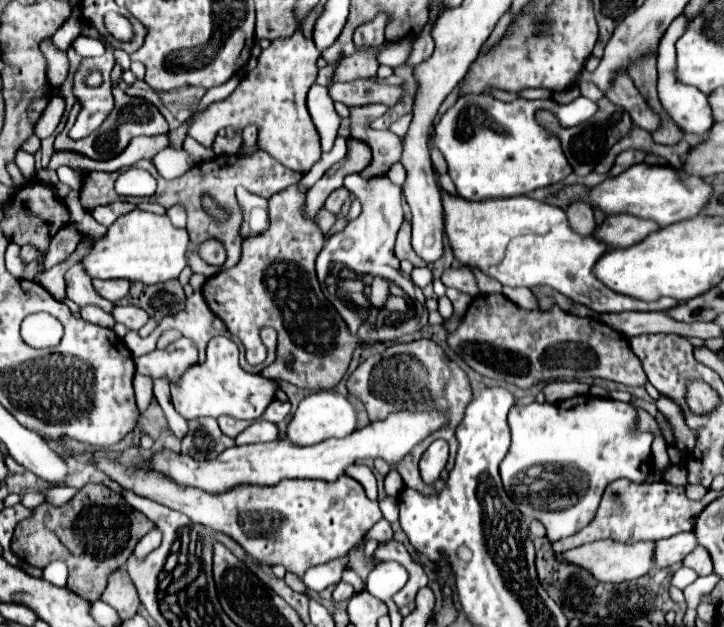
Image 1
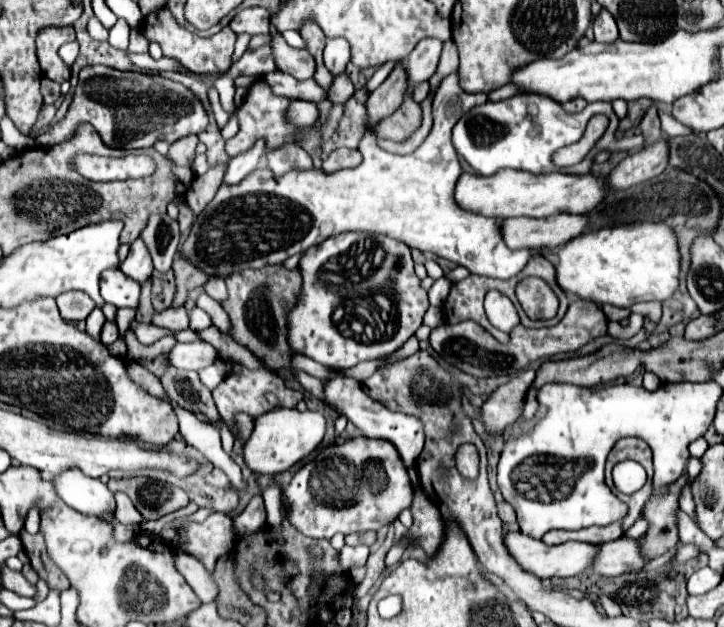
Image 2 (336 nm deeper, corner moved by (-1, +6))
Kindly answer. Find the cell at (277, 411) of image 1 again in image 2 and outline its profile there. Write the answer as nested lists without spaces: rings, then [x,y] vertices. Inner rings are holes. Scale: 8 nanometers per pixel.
[[[246,366],[240,368],[240,372],[234,372],[230,376],[226,376],[226,380],[216,388],[212,390],[212,396],[214,396],[214,402],[216,402],[216,408],[226,424],[226,428],[236,436],[238,434],[238,426],[236,426],[236,414],[244,412],[252,418],[258,418],[262,416],[264,412],[268,412],[270,408],[274,406],[284,406],[284,408],[294,408],[300,400],[302,400],[302,394],[296,392],[296,390],[290,390],[284,382],[282,376],[278,376],[276,372],[268,370],[268,368],[256,368],[256,370],[250,370]]]

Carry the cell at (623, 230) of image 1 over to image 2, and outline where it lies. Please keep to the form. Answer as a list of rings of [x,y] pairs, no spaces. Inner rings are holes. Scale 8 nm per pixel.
[[[554,214],[550,218],[506,218],[502,236],[510,248],[548,248],[554,250],[586,232],[588,220],[574,214]]]

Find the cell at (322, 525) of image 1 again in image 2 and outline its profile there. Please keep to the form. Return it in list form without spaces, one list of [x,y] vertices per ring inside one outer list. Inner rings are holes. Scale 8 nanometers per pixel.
[[[352,438],[344,444],[324,448],[316,460],[300,468],[284,488],[284,510],[290,524],[308,538],[326,538],[334,534],[354,534],[392,524],[404,508],[412,504],[412,486],[408,472],[390,442]]]

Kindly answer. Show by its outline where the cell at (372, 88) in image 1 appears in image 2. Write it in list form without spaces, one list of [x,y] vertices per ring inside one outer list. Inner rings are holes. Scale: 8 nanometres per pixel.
[[[270,28],[272,38],[272,48],[274,48],[274,58],[276,64],[280,66],[282,72],[294,76],[296,80],[308,80],[314,78],[316,66],[314,66],[314,58],[308,50],[296,50],[290,48],[286,44],[286,40],[282,38],[282,34],[278,34],[274,28]]]

